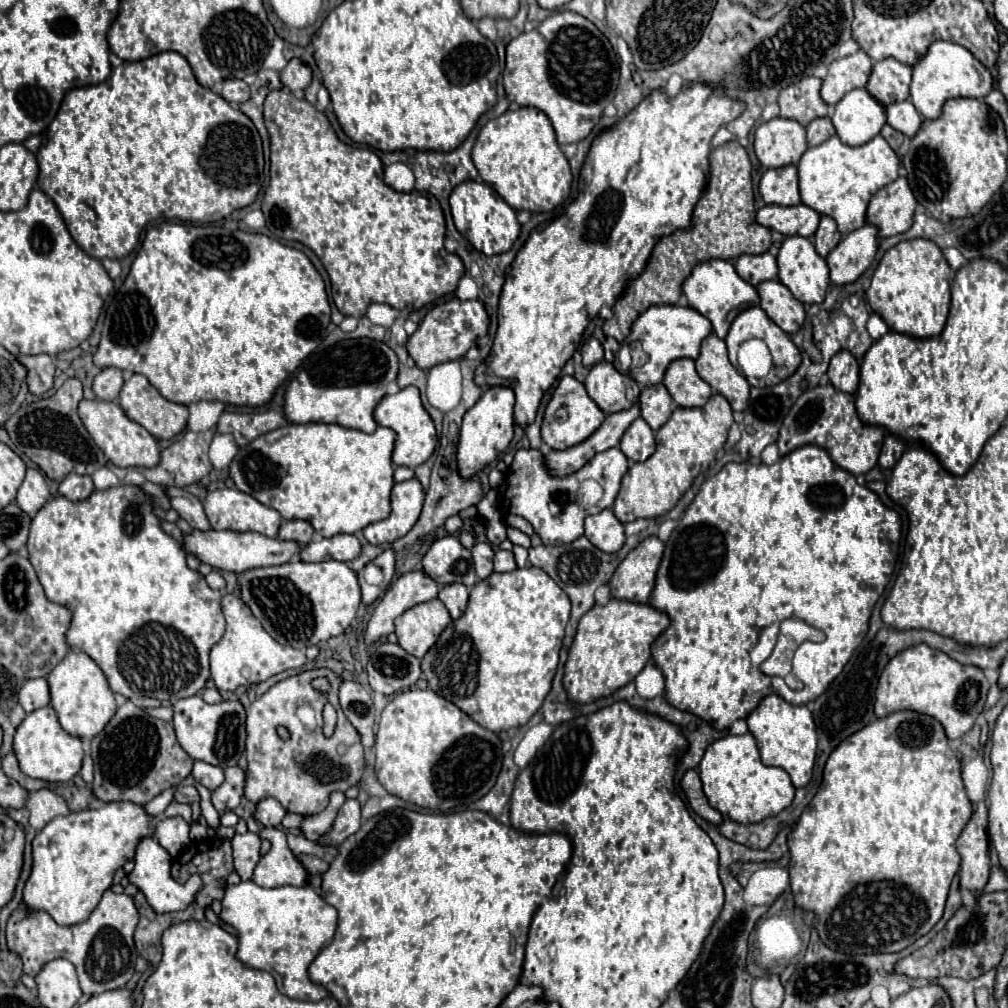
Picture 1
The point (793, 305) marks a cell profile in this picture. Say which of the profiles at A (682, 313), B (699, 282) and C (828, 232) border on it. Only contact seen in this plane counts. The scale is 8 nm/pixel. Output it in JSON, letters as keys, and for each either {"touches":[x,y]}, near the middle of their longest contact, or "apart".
{"A":"apart","B":{"touches":[757,294]},"C":"apart"}

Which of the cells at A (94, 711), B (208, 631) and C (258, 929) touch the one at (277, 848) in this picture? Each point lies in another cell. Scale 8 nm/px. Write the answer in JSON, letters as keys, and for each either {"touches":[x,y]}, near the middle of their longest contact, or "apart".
{"A":"apart","B":"apart","C":{"touches":[277,886]}}

